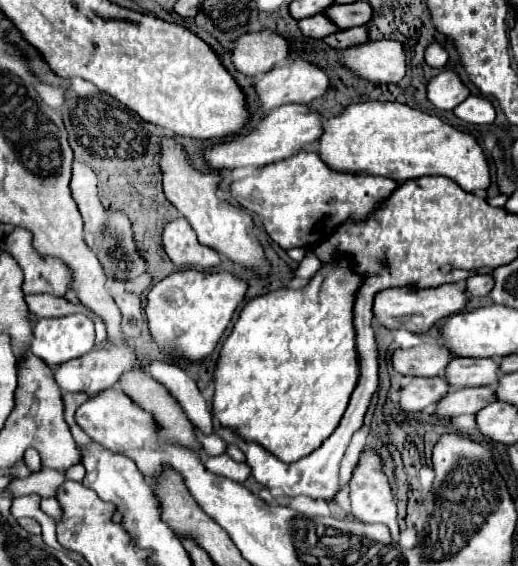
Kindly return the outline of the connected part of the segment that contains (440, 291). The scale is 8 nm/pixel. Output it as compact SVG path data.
M444 284L436 288L402 286L402 288L388 288L376 294L374 316L388 330L406 328L408 332L414 332L414 334L426 334L440 320L462 312L466 304L468 304L468 290L466 286L460 286L460 284Z

